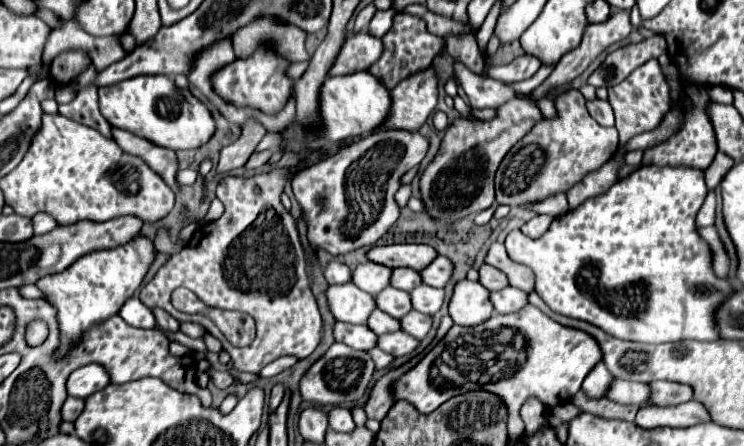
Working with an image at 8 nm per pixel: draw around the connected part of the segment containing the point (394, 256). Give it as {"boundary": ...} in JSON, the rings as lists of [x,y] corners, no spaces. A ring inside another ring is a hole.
{"boundary":[[[386,245],[386,247],[372,247],[366,253],[366,259],[390,269],[396,267],[408,267],[414,271],[422,271],[422,267],[426,267],[432,259],[436,257],[436,251],[432,247],[426,245]]]}

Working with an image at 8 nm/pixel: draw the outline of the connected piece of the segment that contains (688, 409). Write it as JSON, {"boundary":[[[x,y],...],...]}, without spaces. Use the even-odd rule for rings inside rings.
{"boundary":[[[686,401],[680,405],[668,407],[642,407],[636,415],[636,425],[644,429],[654,427],[690,427],[702,421],[708,421],[710,415],[698,401]]]}

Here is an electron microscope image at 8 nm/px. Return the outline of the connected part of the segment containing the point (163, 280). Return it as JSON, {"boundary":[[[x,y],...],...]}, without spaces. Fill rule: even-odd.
{"boundary":[[[346,141],[314,151],[306,157],[306,163],[302,161],[292,169],[272,169],[270,173],[260,173],[248,179],[222,179],[216,197],[224,205],[224,215],[218,221],[206,223],[194,231],[190,243],[184,245],[182,251],[174,253],[160,267],[154,279],[142,287],[140,301],[146,307],[166,309],[178,321],[200,323],[222,343],[224,351],[230,353],[238,371],[260,373],[262,367],[284,355],[306,359],[322,339],[322,319],[308,287],[306,257],[294,231],[294,219],[282,207],[280,195],[288,177],[294,177],[298,171],[336,155],[342,147],[346,147]],[[254,187],[258,187],[258,193]],[[176,287],[194,291],[208,307],[248,313],[256,321],[256,339],[248,347],[234,347],[206,315],[176,311],[170,303],[170,295]]]}

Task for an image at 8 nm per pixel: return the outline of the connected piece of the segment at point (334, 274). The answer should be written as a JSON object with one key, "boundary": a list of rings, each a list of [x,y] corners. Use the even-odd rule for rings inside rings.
{"boundary":[[[330,261],[324,269],[324,277],[330,285],[336,285],[336,283],[348,283],[350,281],[350,269],[348,265],[340,263],[340,261]]]}

